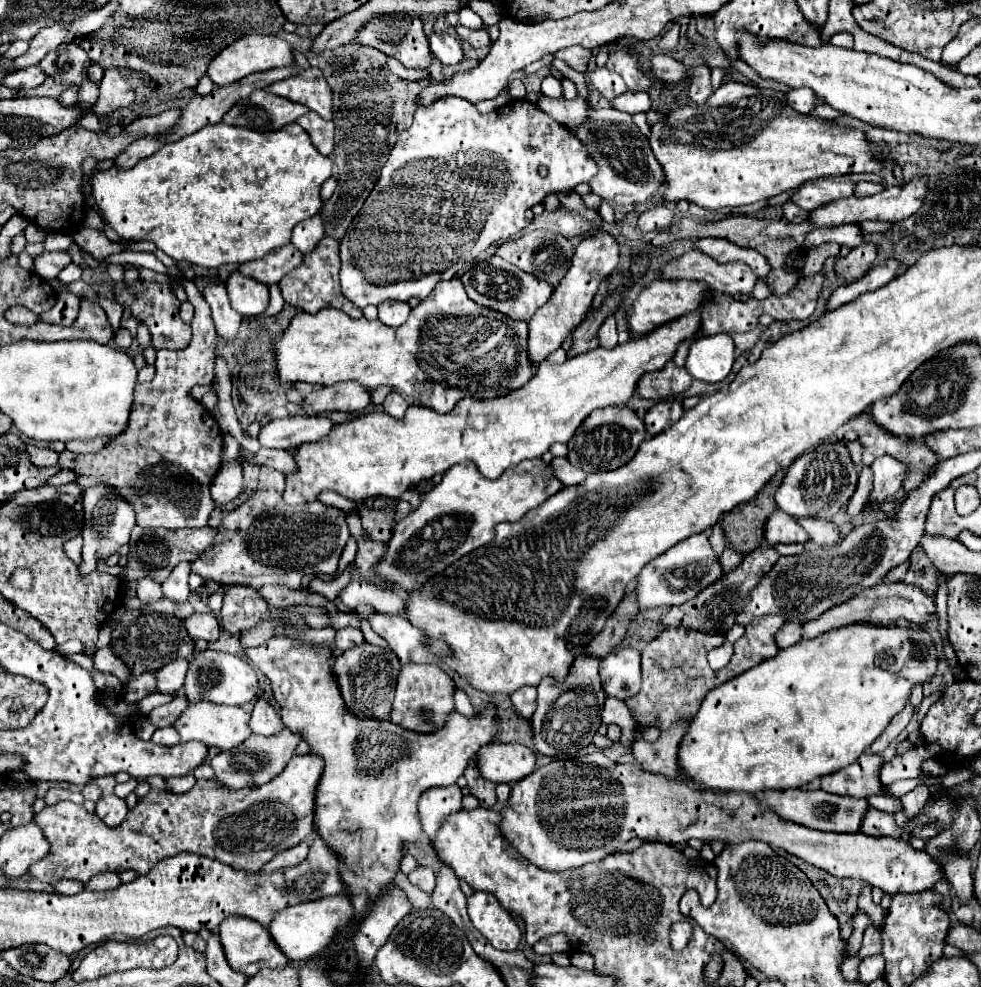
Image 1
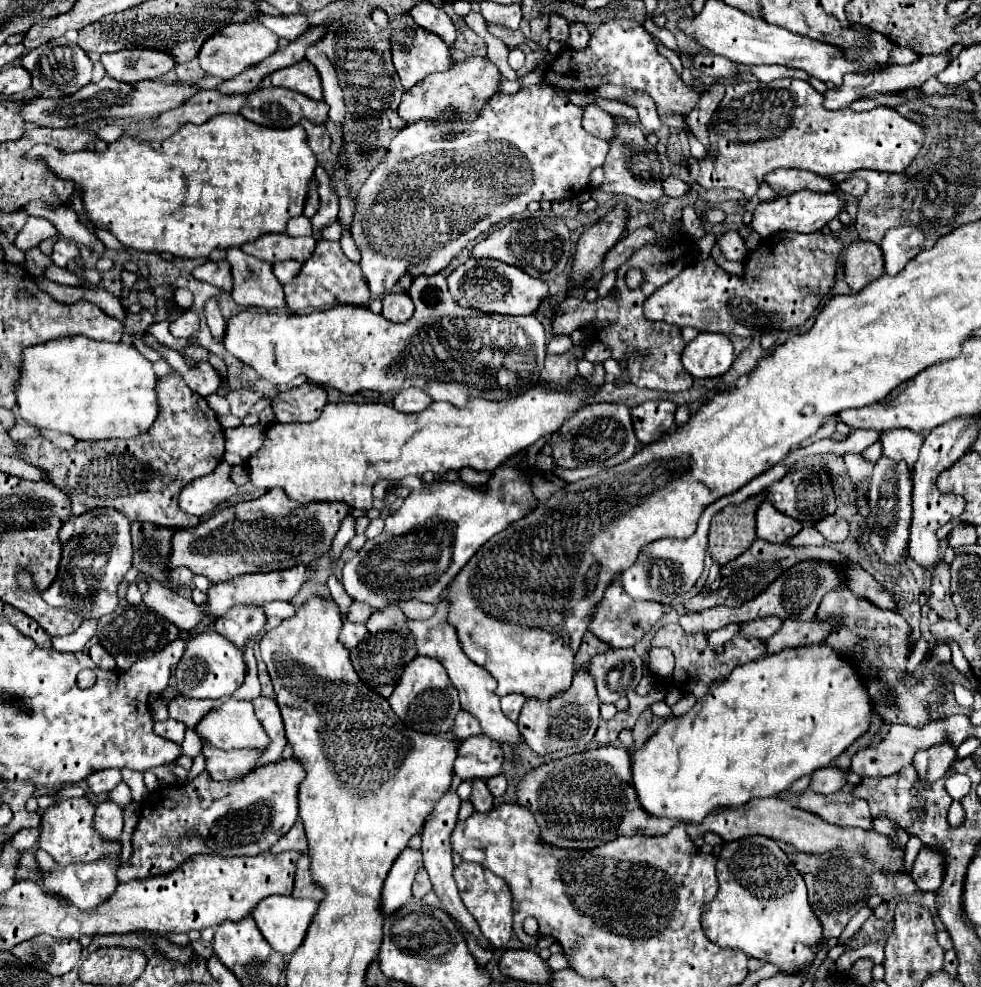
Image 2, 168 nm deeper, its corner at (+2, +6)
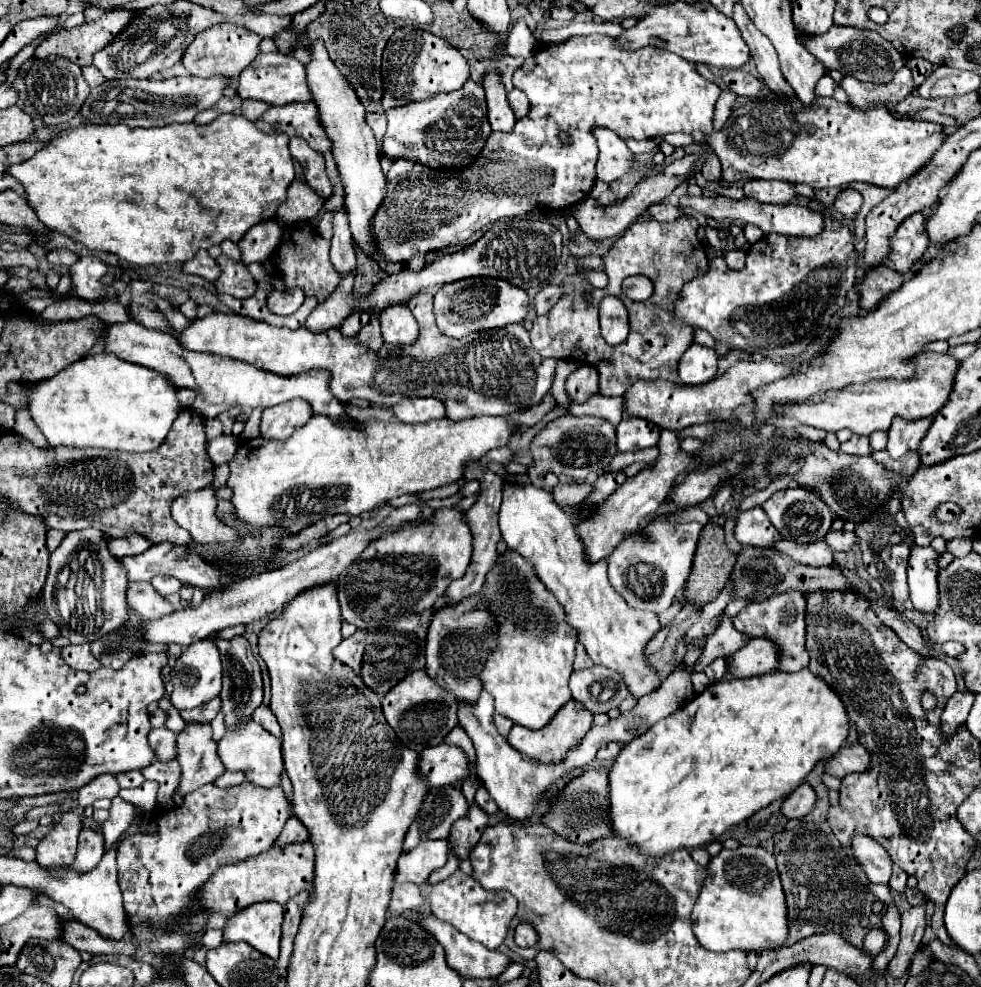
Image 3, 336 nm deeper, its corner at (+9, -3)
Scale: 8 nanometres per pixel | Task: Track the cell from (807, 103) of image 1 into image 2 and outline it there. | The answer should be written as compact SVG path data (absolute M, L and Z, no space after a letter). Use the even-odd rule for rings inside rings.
M942 53L942 55L926 55L926 57L920 57L912 65L896 65L896 63L890 63L884 69L876 69L876 73L852 73L852 75L844 77L844 81L842 81L840 87L830 89L828 93L824 93L824 97L826 97L824 107L826 109L846 109L846 107L850 107L852 103L864 99L870 93L898 93L898 91L904 91L904 89L922 87L922 83L926 79L930 79L930 77L938 75L940 71L944 71L946 65L948 65L948 59L946 59L946 53Z

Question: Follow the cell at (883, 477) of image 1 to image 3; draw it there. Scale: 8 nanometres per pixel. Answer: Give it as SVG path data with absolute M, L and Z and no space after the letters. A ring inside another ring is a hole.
M897 418L897 422L893 422L893 426L889 428L889 440L887 440L889 456L901 458L903 454L917 450L931 422L933 422L931 418L923 422L901 422L901 418Z

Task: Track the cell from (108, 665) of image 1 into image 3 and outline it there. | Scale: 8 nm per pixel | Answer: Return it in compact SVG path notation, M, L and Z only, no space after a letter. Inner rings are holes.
M79 644L79 646L67 646L61 650L61 656L65 658L65 662L69 662L73 668L77 670L87 670L87 672L95 672L101 668L101 662L97 662L97 658L91 654L89 644Z

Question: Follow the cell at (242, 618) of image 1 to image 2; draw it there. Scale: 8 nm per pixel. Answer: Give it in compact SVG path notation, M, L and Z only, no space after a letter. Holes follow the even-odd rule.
M236 605L232 607L222 619L214 621L214 629L232 641L238 649L244 651L246 641L264 627L266 617L262 607L250 607L250 605Z

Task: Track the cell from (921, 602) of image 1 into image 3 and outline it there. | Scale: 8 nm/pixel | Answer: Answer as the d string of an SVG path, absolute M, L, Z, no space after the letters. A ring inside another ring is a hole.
M751 638L751 642L747 642L745 648L729 656L727 670L733 670L733 674L727 674L727 676L749 678L749 676L775 672L779 662L777 652L779 648L771 638Z

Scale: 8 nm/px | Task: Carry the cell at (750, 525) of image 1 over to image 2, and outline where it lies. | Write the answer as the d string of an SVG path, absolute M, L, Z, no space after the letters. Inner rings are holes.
M766 495L750 497L740 505L728 505L712 517L708 551L718 565L726 565L744 553L756 539L756 509Z

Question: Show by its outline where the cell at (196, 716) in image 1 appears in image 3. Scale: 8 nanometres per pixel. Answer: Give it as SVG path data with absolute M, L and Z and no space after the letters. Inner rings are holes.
M253 720L245 724L237 724L235 728L225 730L225 736L217 742L217 754L227 770L233 772L245 772L249 780L255 784L261 784L265 788L279 786L281 782L281 770L283 770L283 758L281 758L281 740L273 738L267 730L257 726ZM253 772L253 776L251 776Z

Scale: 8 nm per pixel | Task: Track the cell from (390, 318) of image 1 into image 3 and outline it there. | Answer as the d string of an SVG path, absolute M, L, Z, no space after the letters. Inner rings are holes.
M387 306L377 314L383 340L395 346L411 344L417 338L417 322L407 306Z

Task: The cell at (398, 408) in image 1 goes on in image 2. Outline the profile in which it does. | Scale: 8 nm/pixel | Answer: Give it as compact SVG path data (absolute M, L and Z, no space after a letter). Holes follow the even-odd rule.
M406 389L394 397L394 407L402 413L420 413L430 403L432 403L432 397L428 397L422 389Z

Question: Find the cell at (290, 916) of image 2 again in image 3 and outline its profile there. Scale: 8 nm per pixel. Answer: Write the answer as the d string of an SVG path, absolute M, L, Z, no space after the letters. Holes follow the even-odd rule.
M261 902L241 910L237 918L229 918L223 928L225 942L247 942L261 954L277 960L283 926L283 906L277 902Z

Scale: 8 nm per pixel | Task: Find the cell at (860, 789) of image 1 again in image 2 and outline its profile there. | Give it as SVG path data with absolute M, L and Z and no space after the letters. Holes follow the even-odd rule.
M824 767L824 769L818 769L816 773L812 773L810 789L816 793L828 795L828 793L836 793L844 783L846 783L844 771L838 771L836 767Z

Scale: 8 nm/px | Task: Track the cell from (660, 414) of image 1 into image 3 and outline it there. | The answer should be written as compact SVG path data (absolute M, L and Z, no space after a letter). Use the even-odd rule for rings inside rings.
M625 418L617 426L617 448L619 450L643 450L657 446L661 428L653 426L653 422L645 422L645 418Z

